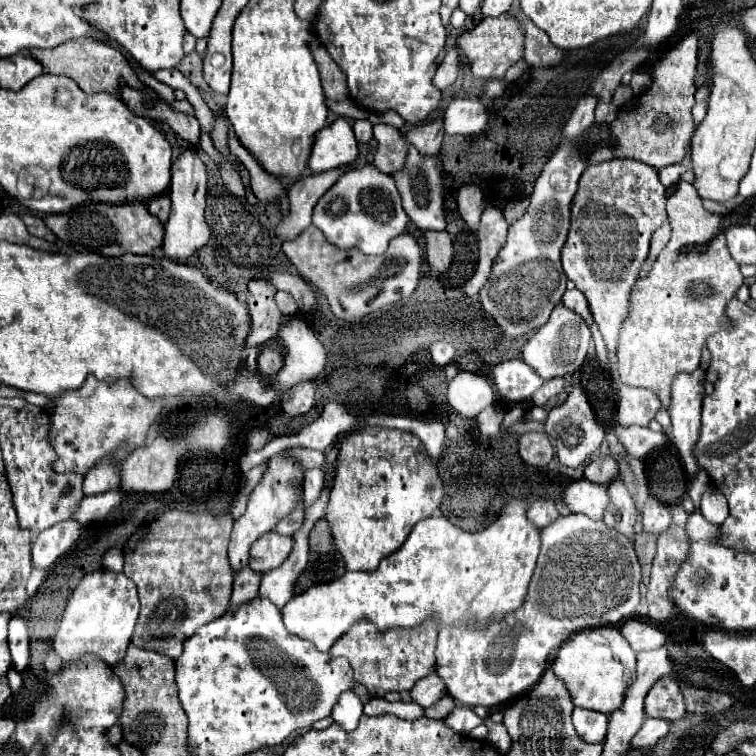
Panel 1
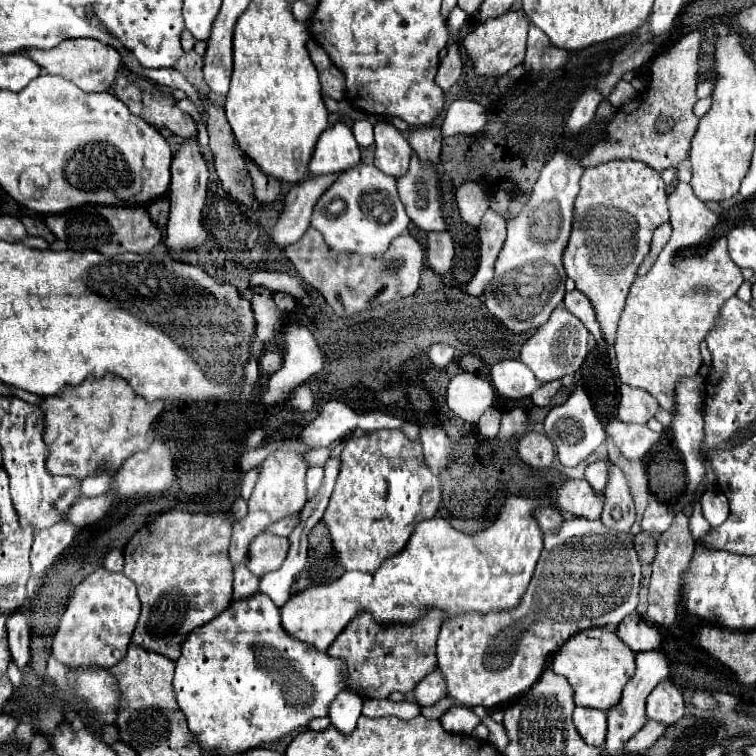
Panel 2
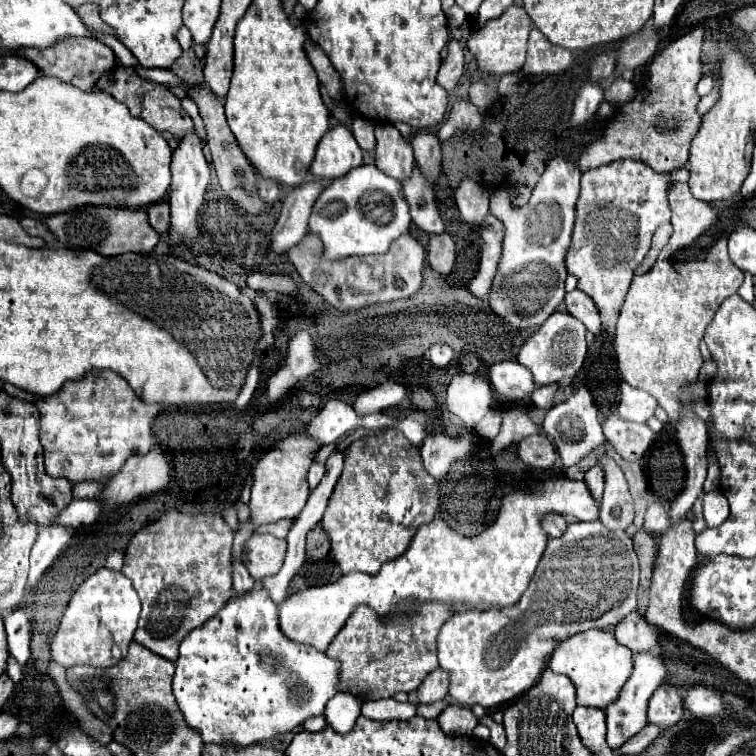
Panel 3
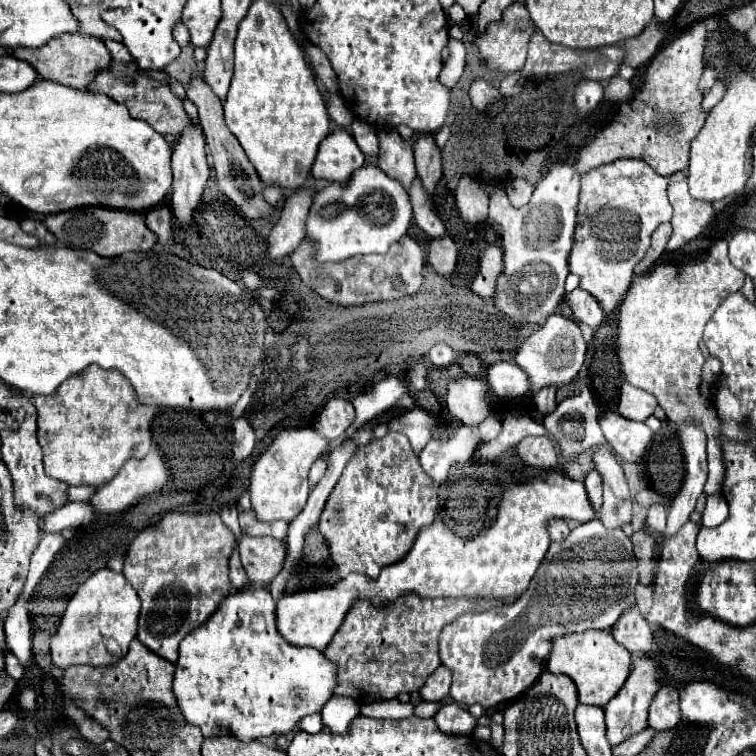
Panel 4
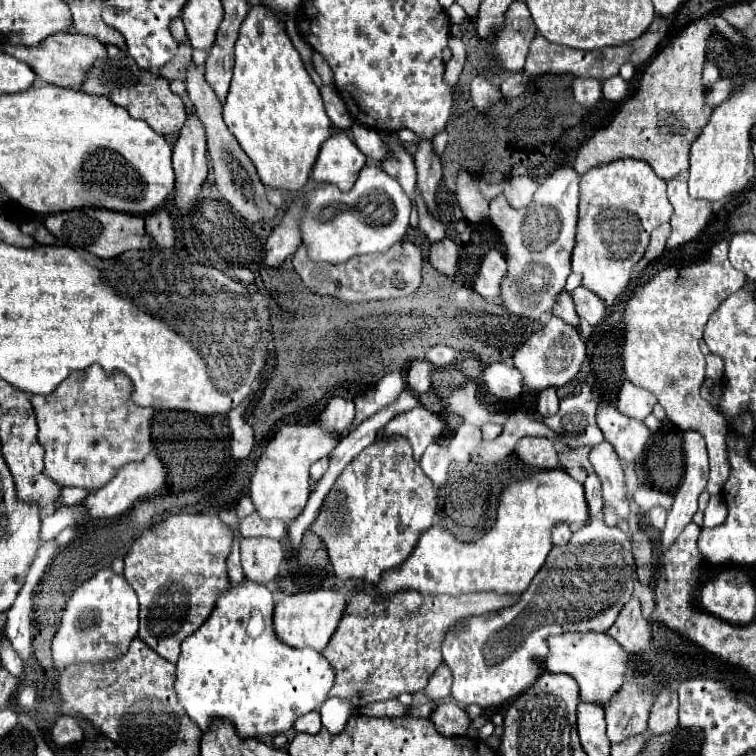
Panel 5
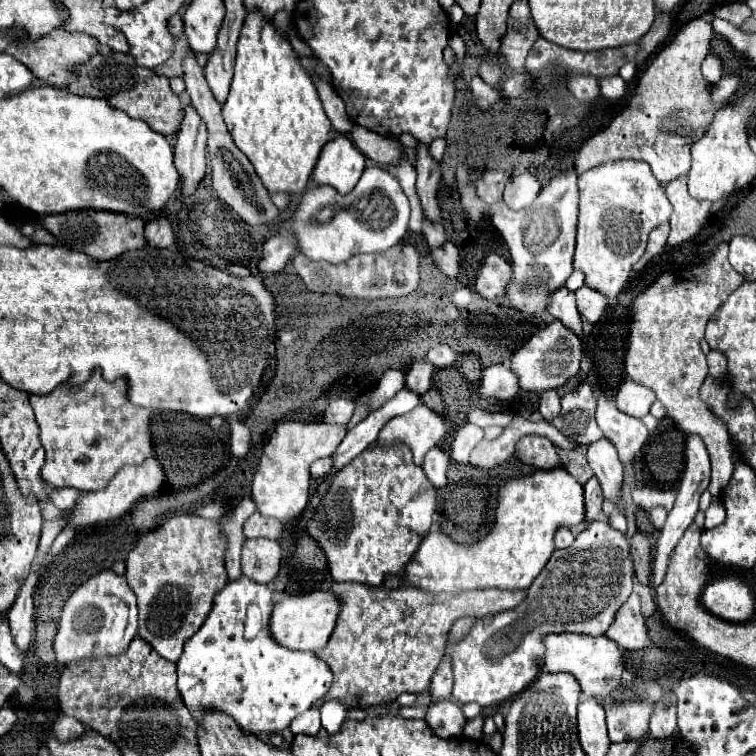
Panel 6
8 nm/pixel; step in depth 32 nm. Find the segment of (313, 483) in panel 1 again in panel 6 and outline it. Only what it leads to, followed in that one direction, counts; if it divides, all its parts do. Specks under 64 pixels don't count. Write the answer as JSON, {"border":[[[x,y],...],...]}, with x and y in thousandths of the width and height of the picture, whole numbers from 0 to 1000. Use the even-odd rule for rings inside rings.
{"border":[[[434,603],[434,606],[423,606],[423,608],[418,608],[418,611],[410,616],[410,624],[413,624],[415,632],[426,632],[426,630],[434,627],[439,619],[442,619],[442,608]]]}

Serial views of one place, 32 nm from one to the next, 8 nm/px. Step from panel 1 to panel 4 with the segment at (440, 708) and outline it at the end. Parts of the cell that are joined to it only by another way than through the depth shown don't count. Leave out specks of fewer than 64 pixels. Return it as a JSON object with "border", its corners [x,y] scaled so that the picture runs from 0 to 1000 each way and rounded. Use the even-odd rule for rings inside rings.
{"border":[[[556,929],[553,934],[548,934],[548,947],[571,950],[577,944],[577,937],[582,937],[579,929]]]}

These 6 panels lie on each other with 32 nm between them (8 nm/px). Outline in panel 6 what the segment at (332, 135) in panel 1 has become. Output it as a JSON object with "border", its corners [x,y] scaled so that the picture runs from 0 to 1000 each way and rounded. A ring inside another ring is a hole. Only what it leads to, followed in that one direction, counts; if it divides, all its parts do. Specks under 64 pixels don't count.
{"border":[[[455,180],[437,185],[415,222],[413,235],[423,246],[439,246],[447,257],[460,257],[484,222],[484,206]]]}

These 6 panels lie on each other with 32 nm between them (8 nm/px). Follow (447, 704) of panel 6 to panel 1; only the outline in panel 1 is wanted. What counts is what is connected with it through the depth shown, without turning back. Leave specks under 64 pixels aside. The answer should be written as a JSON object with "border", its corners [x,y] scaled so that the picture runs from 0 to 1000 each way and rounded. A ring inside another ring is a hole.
{"border":[[[603,934],[590,950],[587,950],[587,958],[606,968],[606,971],[619,971],[624,963],[635,960],[640,952],[635,947],[627,944],[624,937],[614,937],[614,934]]]}

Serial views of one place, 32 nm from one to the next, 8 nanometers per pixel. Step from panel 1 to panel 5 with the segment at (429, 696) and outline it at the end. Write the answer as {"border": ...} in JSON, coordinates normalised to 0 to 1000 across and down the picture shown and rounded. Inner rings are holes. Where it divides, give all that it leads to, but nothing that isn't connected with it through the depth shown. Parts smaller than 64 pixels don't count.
{"border":[[[585,876],[579,881],[579,886],[571,892],[566,907],[563,907],[563,918],[571,923],[571,926],[585,926],[585,923],[593,923],[595,921],[595,910],[598,910],[598,889],[593,884],[590,876]]]}

